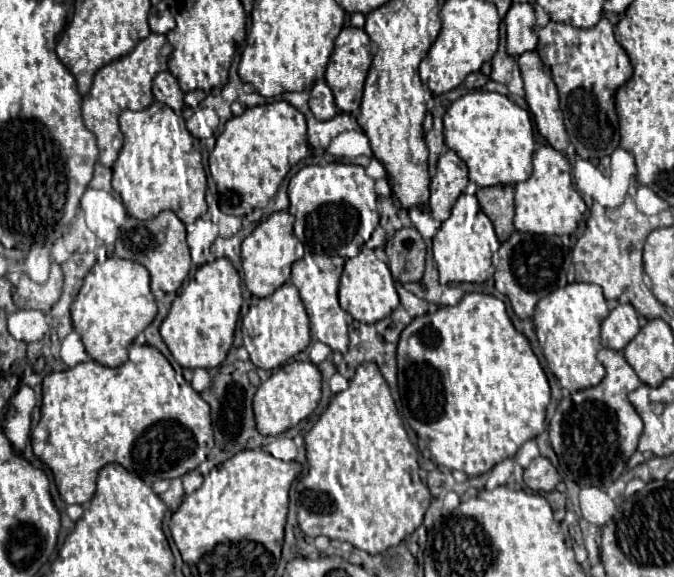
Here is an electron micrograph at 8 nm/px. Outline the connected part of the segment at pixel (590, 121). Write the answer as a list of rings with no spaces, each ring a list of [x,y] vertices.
[[[606,18],[586,30],[570,24],[548,22],[538,30],[538,54],[552,70],[552,78],[560,94],[564,126],[576,154],[586,160],[610,156],[620,144],[620,134],[616,132],[610,116],[616,114],[614,94],[632,76],[630,58],[616,42],[614,26]]]

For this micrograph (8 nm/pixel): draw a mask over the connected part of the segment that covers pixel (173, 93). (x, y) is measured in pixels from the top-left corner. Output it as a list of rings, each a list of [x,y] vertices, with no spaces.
[[[158,72],[152,84],[152,92],[154,98],[166,106],[170,106],[174,112],[180,114],[182,106],[184,106],[184,92],[178,86],[178,80],[170,74],[170,72]]]

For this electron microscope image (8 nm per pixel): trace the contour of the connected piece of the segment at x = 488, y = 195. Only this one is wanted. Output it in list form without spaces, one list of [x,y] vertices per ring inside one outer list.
[[[490,186],[490,188],[478,188],[476,198],[480,202],[480,208],[484,214],[492,220],[498,240],[504,242],[512,230],[512,218],[514,218],[514,186]]]

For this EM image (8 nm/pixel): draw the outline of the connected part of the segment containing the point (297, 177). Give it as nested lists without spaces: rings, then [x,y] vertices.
[[[330,162],[324,166],[304,166],[290,178],[288,198],[288,210],[296,218],[294,234],[310,252],[316,254],[352,258],[378,226],[378,194],[374,190],[374,180],[356,164]]]

